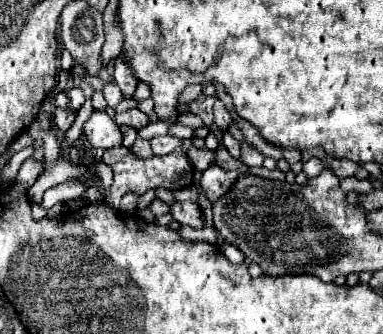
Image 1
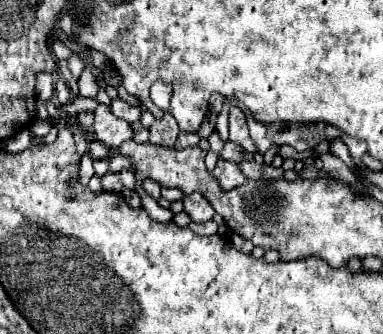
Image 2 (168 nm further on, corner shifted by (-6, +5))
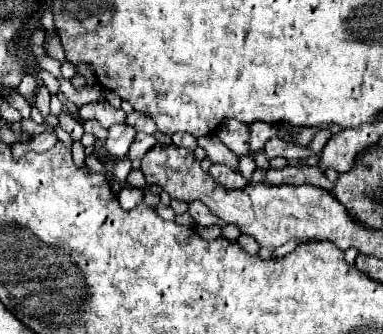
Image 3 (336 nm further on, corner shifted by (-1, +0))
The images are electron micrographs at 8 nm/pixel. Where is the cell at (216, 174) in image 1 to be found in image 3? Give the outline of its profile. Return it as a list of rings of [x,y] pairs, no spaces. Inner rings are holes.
[[[213,164],[213,166],[209,168],[209,174],[213,176],[215,182],[219,182],[219,184],[225,186],[225,188],[243,188],[243,186],[249,184],[247,178],[243,178],[239,172],[231,170],[231,168],[225,166],[225,164]]]

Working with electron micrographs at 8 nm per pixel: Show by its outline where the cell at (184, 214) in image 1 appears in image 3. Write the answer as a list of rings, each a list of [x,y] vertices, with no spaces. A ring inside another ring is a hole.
[[[191,202],[189,204],[189,214],[195,218],[199,226],[213,226],[219,222],[219,218],[203,204],[203,202]]]

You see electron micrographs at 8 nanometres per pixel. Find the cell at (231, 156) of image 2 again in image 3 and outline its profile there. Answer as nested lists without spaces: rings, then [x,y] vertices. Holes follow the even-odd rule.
[[[243,156],[243,158],[239,158],[239,172],[247,178],[247,180],[251,180],[251,174],[253,174],[253,170],[255,170],[257,166],[255,166],[255,160],[253,160],[253,156]]]

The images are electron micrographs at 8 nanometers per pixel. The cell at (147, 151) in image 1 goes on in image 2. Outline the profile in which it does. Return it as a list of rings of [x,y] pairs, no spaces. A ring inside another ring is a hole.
[[[164,115],[162,119],[154,121],[154,125],[150,127],[150,143],[174,147],[178,133],[180,133],[180,129],[178,129],[176,121],[170,115]]]

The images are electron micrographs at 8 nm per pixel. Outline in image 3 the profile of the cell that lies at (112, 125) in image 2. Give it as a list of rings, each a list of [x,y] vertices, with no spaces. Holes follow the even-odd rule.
[[[117,124],[117,126],[109,128],[109,138],[107,138],[105,146],[111,156],[125,158],[133,140],[135,140],[135,128],[131,128],[127,124]]]

